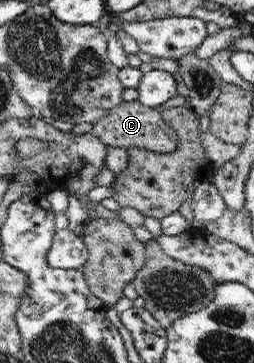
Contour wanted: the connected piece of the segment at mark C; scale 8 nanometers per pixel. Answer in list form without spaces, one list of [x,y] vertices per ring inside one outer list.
[[[139,100],[122,101],[114,107],[105,117],[93,124],[92,132],[105,143],[107,147],[115,146],[126,149],[141,148],[151,152],[173,153],[179,147],[179,139],[176,131],[168,127],[158,109],[149,109]]]

